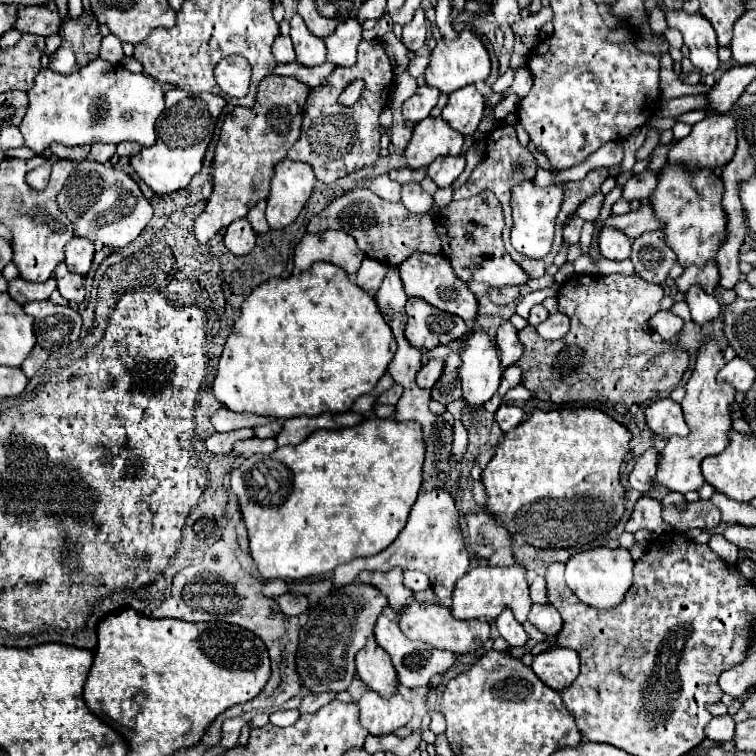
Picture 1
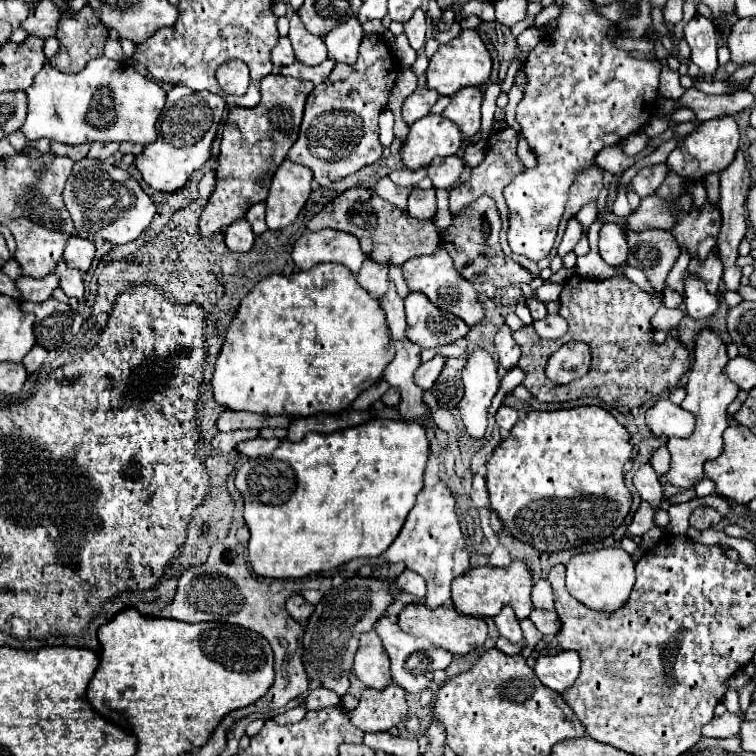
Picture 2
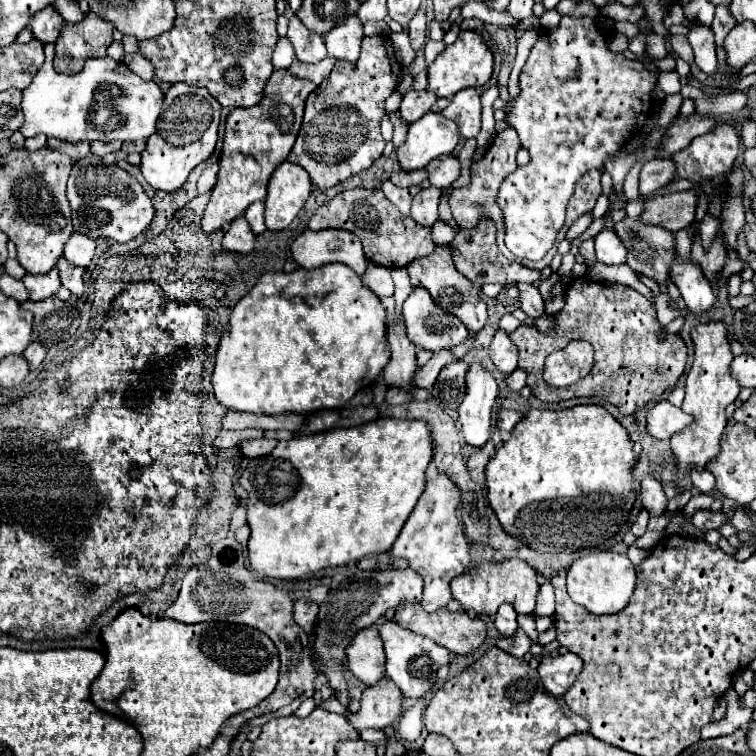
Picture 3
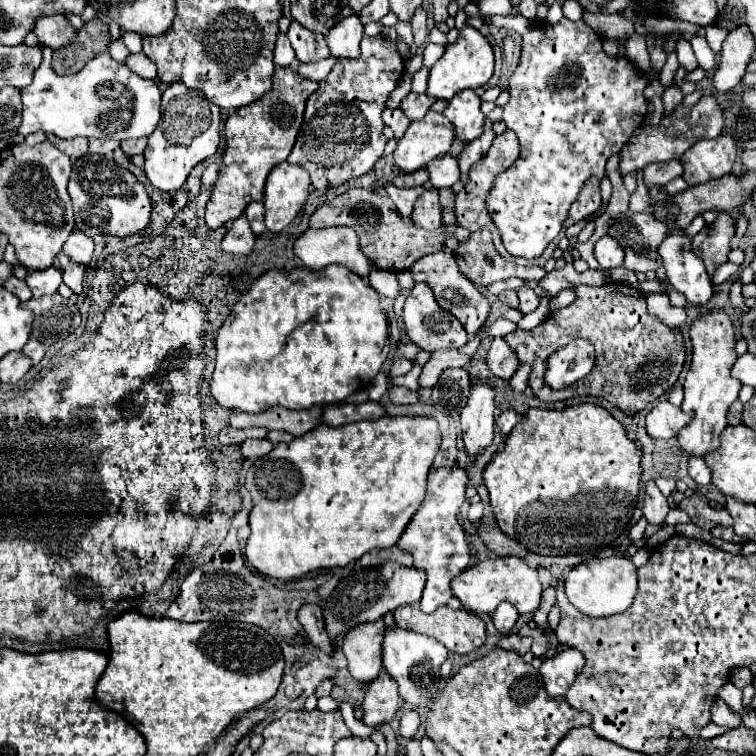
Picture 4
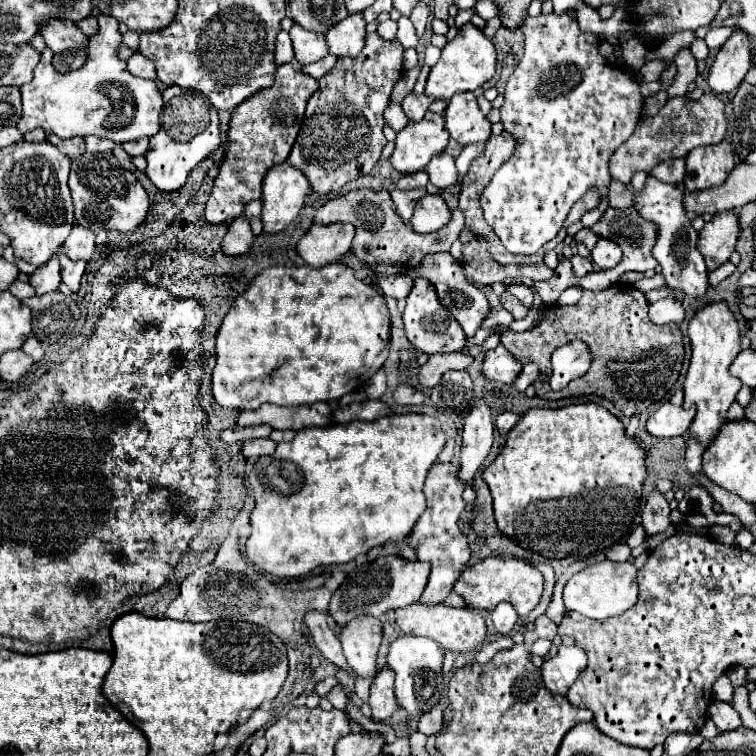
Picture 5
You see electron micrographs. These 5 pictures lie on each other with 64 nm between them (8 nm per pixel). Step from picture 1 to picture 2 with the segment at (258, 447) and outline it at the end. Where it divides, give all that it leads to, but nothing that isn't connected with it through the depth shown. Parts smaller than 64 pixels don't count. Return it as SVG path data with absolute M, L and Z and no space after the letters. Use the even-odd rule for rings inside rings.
M254 438L254 440L246 440L246 442L240 442L236 448L240 454L248 456L248 458L258 458L258 456L268 456L272 454L276 448L278 448L280 440L278 438L270 438L270 440L264 440L264 438Z

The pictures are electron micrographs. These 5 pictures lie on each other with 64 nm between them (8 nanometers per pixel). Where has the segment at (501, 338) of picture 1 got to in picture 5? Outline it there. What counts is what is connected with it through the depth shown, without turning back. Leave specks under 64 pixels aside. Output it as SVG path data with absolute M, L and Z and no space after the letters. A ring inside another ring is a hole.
M502 344L486 352L482 364L482 374L486 378L496 380L500 384L512 384L520 372L522 372L522 364Z

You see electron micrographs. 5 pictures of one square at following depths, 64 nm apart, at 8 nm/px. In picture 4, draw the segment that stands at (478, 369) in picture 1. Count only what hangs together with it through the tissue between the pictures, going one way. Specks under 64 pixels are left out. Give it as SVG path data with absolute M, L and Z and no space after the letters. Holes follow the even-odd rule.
M472 382L468 404L460 414L462 440L468 458L474 460L494 438L494 388L488 382Z

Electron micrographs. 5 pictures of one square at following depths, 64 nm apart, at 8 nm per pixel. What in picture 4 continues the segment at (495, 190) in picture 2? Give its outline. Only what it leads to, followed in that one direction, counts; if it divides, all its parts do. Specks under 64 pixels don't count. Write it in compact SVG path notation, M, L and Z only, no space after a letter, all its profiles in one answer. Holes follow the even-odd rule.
M506 130L504 134L496 136L494 142L492 142L492 146L490 146L490 150L488 150L476 164L472 164L470 174L468 174L470 180L464 184L464 188L462 188L462 190L458 192L458 196L456 196L456 218L458 218L458 224L464 226L464 228L468 228L470 232L476 232L476 230L480 230L480 228L488 228L488 230L492 232L492 238L494 238L494 248L496 248L496 252L498 252L504 260L516 262L516 264L526 264L526 266L532 266L532 264L544 266L546 260L552 258L552 252L550 252L552 246L548 248L548 254L540 258L540 260L544 260L544 262L532 262L532 260L524 260L524 258L514 258L512 254L506 252L506 248L504 248L504 244L502 244L502 240L500 240L500 232L494 228L494 222L490 220L490 216L488 216L488 212L486 212L486 194L488 194L494 178L496 178L502 170L506 170L508 166L512 166L516 158L518 158L518 138L516 138L516 134L512 134L510 130Z

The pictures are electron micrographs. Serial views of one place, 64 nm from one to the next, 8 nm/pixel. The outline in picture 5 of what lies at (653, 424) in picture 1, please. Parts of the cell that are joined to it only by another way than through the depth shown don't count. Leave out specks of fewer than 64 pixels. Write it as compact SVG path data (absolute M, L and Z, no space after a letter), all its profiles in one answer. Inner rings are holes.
M666 402L664 406L660 406L646 422L646 430L652 436L660 436L660 438L674 438L674 436L682 436L688 432L692 420L696 416L696 410L684 410L682 406L674 406L670 402Z

